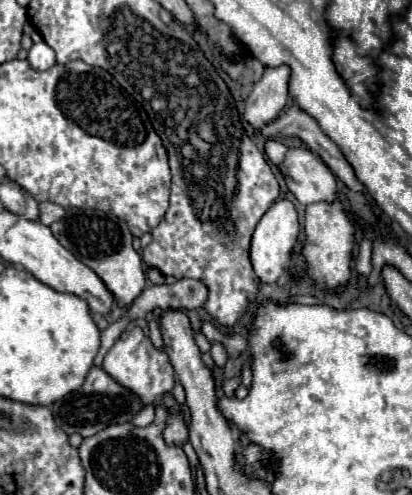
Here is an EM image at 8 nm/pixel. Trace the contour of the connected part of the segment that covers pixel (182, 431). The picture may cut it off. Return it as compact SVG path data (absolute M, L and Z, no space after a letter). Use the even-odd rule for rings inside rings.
M171 414L171 420L163 432L163 438L167 444L183 444L185 440L189 440L189 432L185 428L185 422L183 422L183 416L173 416Z

